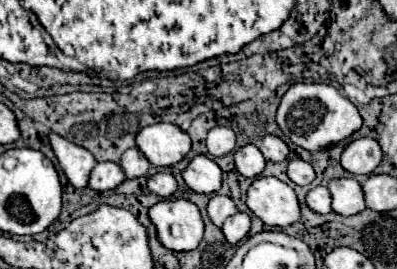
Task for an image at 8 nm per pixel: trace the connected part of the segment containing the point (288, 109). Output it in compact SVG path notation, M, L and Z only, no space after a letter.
M301 82L293 84L281 98L277 110L277 124L283 134L291 138L291 142L309 152L317 152L347 140L363 126L363 118L359 110L351 104L351 100L347 100L335 86Z

